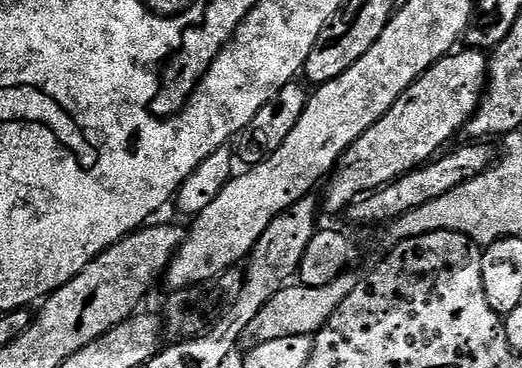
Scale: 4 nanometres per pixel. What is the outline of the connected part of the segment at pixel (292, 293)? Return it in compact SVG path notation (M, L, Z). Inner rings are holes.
M351 274L338 276L329 286L305 286L298 282L282 288L265 306L261 306L261 314L253 318L249 336L255 342L273 342L273 338L289 338L290 336L314 337L325 326L325 322L345 302L345 298L355 288L356 277Z

